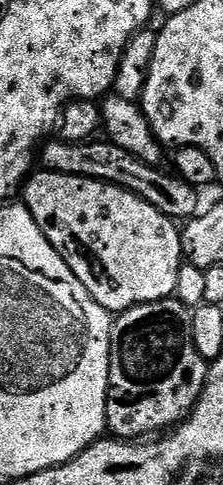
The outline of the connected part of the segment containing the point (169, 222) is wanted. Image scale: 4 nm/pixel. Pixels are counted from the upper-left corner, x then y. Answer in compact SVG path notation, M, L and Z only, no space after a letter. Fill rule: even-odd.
M37 169L23 184L25 208L35 217L35 225L43 229L43 237L67 261L71 273L79 277L83 289L104 311L120 313L135 305L170 298L177 290L179 269L183 265L181 232L174 220L167 218L159 209L147 205L135 193L125 191L103 181L87 177L71 177Z

